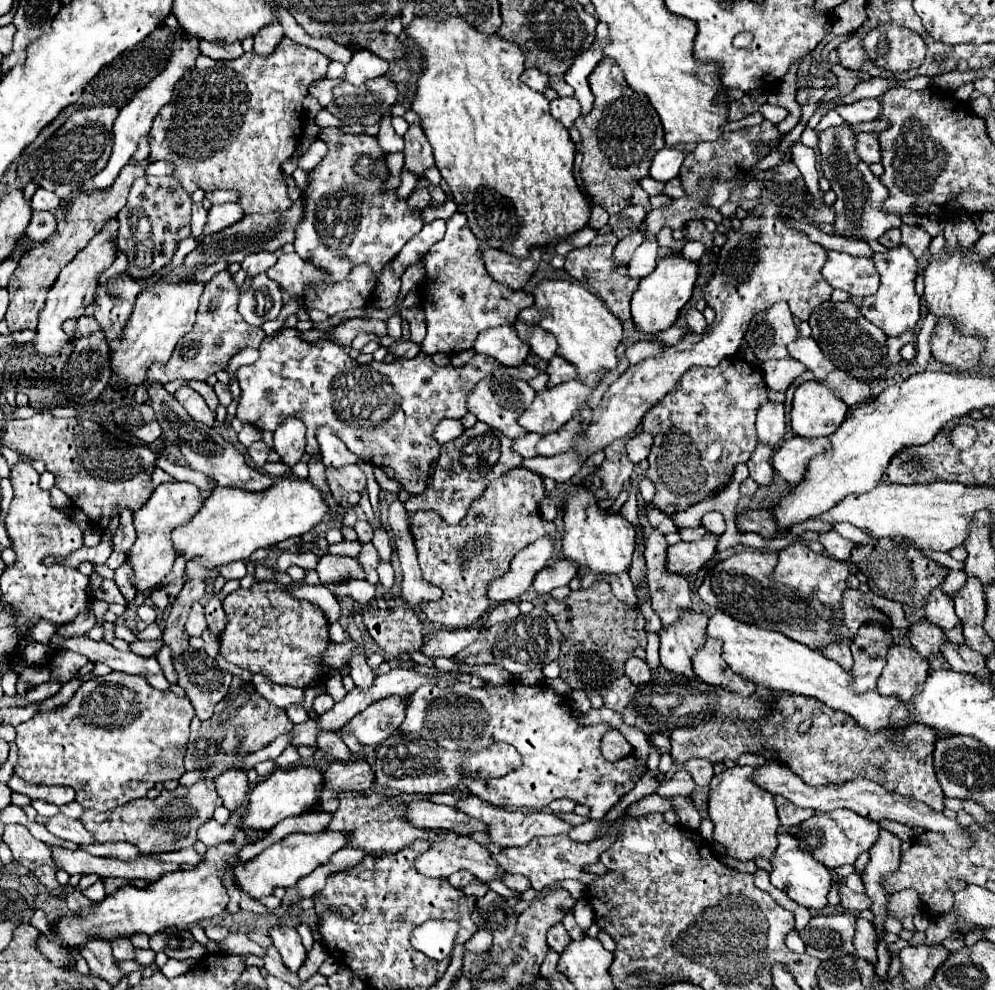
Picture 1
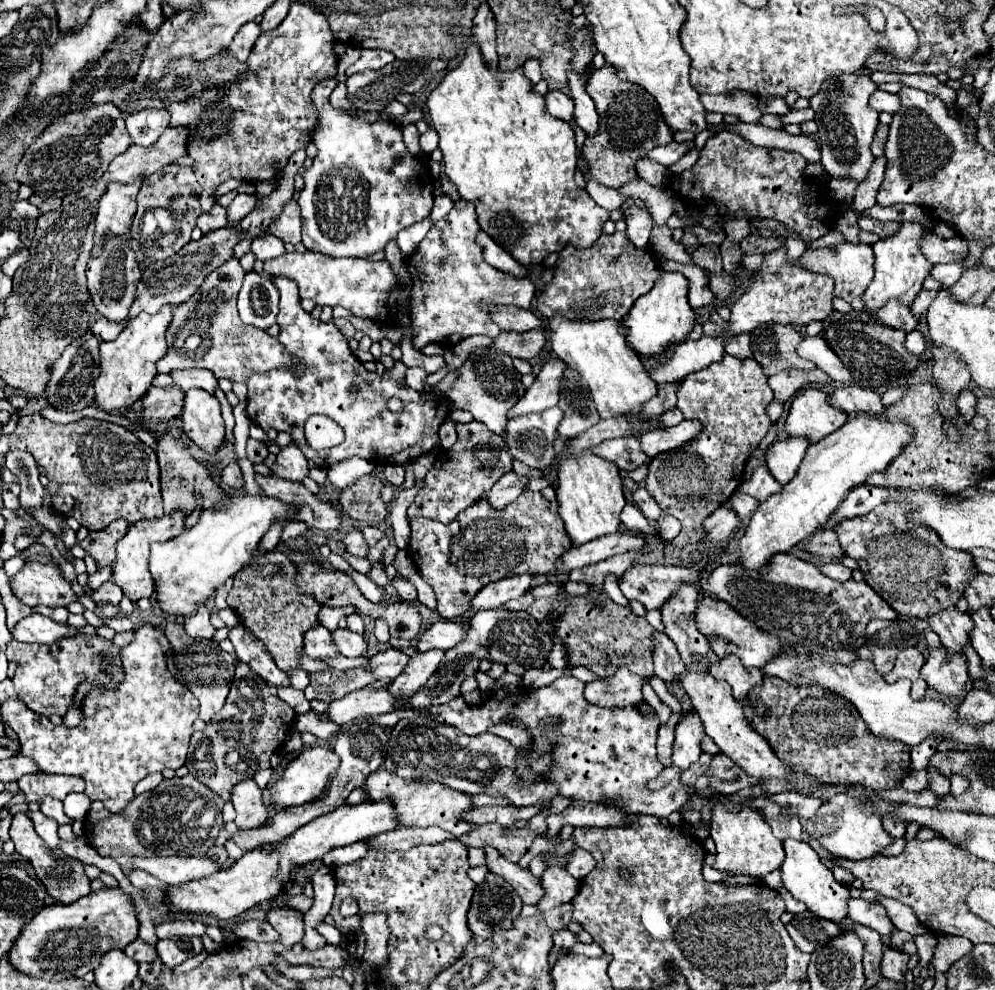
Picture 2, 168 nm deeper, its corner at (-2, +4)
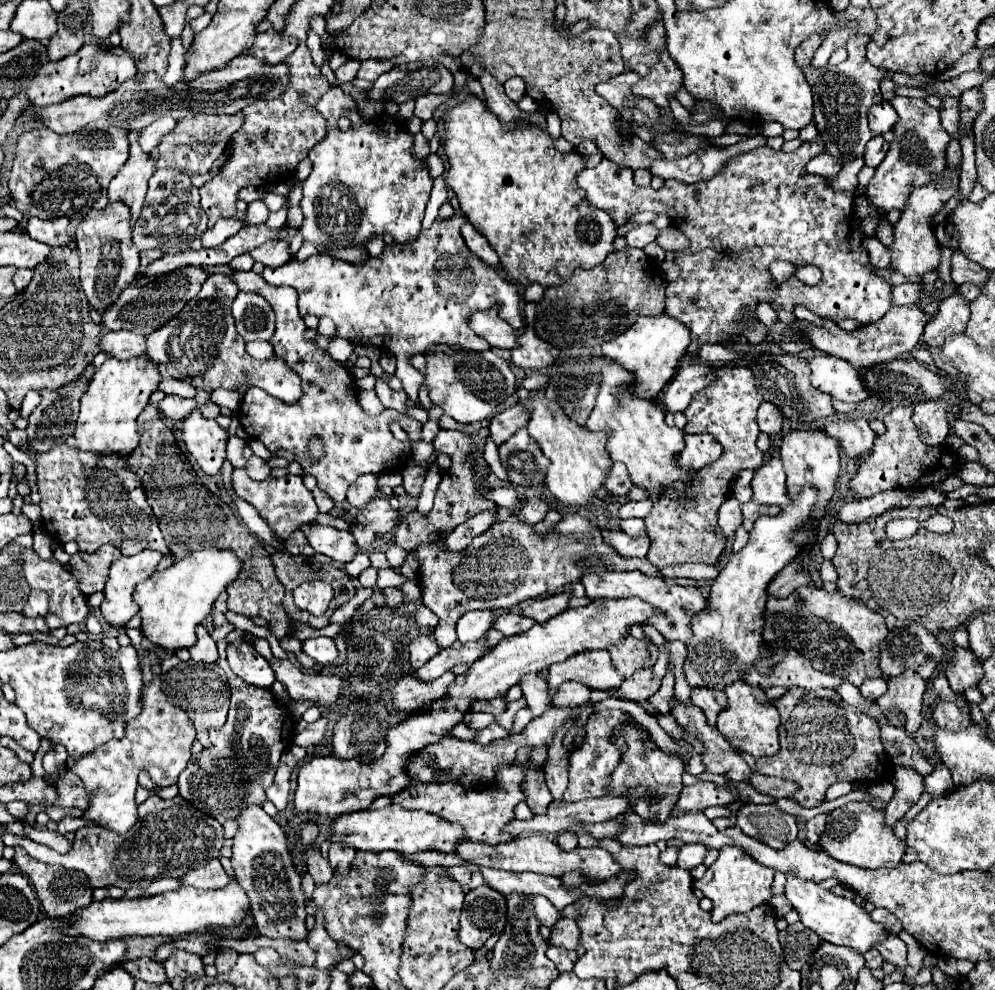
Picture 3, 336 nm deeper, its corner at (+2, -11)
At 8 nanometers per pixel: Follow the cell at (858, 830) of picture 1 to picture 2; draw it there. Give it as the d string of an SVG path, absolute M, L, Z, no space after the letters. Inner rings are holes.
M834 795L828 801L824 801L816 815L824 817L824 833L818 837L818 843L834 857L852 859L852 861L866 859L866 857L878 855L880 849L892 843L892 839L882 827L882 821L878 817L864 817L864 813L856 809L856 803L848 801L848 797L844 795Z

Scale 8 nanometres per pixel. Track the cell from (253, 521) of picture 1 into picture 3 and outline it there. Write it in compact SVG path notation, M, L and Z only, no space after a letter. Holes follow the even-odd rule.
M200 550L182 560L174 560L174 564L164 572L154 572L154 576L138 584L134 590L134 600L140 608L142 634L166 652L194 646L194 628L210 614L216 596L236 580L238 572L240 560L236 560L236 554L228 550Z

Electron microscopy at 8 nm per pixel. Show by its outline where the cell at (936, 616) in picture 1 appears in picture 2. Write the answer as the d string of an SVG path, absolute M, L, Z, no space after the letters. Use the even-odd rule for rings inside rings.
M956 607L942 609L928 619L928 625L934 633L938 633L942 645L952 651L960 651L970 639L968 633L972 631L972 619L968 613L960 613Z

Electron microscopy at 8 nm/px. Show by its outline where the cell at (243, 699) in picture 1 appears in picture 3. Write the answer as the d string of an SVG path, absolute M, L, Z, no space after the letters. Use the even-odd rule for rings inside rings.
M230 676L230 690L232 702L226 724L210 732L212 746L194 754L178 778L180 796L220 824L238 818L248 806L262 806L266 802L266 788L274 782L278 760L286 750L286 716L276 704L274 694L246 684L238 676Z

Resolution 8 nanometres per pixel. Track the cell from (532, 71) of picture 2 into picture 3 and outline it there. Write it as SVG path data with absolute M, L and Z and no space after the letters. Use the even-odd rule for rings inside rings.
M510 78L506 84L506 96L512 100L512 102L518 102L522 96L524 96L524 82L520 78Z

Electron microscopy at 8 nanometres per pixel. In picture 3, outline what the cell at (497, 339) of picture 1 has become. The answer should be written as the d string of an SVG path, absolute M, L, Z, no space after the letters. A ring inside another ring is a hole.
M526 303L524 313L528 327L526 332L518 338L518 346L512 350L512 362L522 370L540 370L550 366L558 358L558 348L540 340L534 334L534 320L536 319L536 303Z

